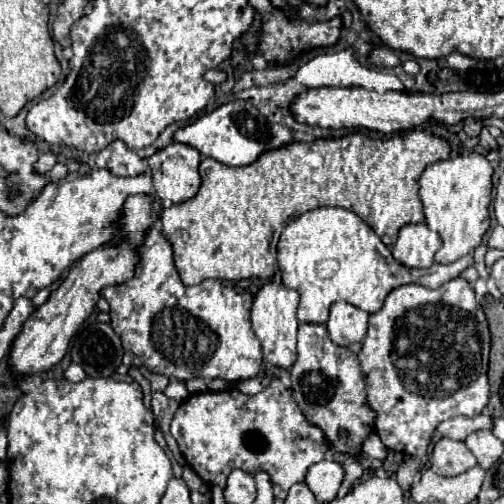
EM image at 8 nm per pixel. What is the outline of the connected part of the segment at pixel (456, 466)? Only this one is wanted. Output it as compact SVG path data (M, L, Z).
M451 438L437 440L431 456L429 456L431 470L441 476L457 476L467 472L477 464L471 450L465 446L465 442L457 442Z

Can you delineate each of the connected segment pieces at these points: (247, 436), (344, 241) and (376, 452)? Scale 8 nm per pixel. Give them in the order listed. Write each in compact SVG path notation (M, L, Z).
M273 378L259 394L245 396L239 390L197 392L177 408L171 434L177 440L187 464L199 478L213 486L225 488L231 470L239 468L249 474L267 472L277 498L285 498L289 488L303 482L309 466L321 462L329 450L325 436L299 412L289 388Z
M317 208L293 220L279 238L279 270L283 284L297 290L301 296L297 318L299 322L323 324L329 318L333 302L345 300L367 314L383 306L385 296L403 284L421 284L425 288L439 288L457 278L465 268L473 266L473 254L467 254L451 264L433 264L417 270L395 262L391 250L355 212L345 208Z
M371 434L371 436L365 440L363 450L365 450L365 454L371 456L371 458L377 458L377 460L385 460L385 458L387 458L387 448L383 446L383 442L379 440L377 434Z

